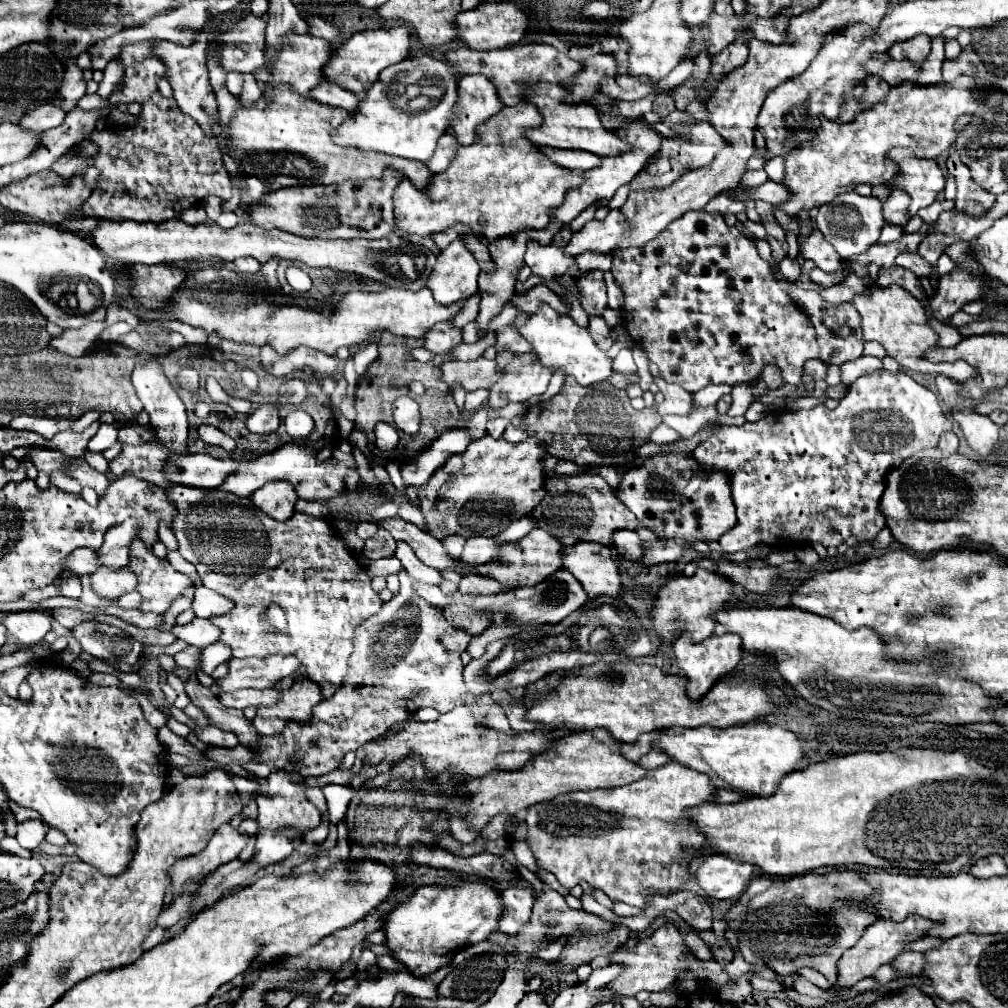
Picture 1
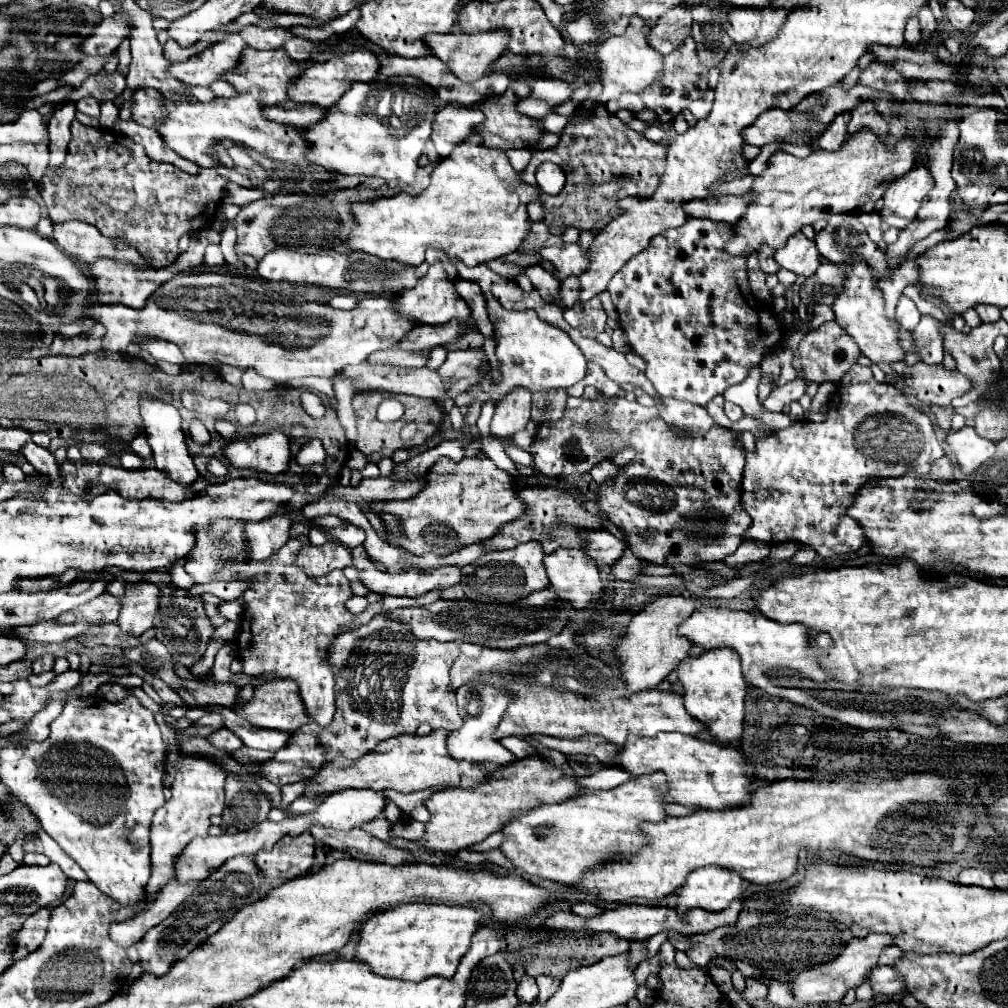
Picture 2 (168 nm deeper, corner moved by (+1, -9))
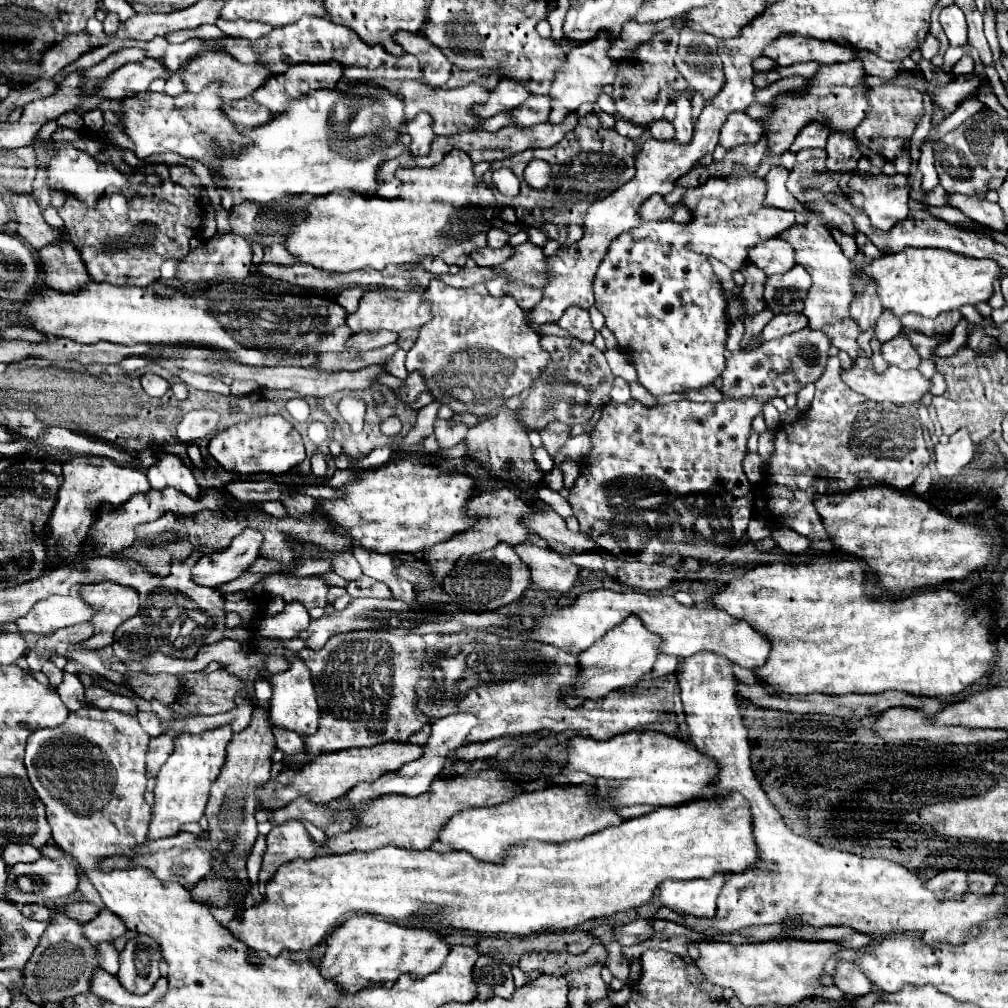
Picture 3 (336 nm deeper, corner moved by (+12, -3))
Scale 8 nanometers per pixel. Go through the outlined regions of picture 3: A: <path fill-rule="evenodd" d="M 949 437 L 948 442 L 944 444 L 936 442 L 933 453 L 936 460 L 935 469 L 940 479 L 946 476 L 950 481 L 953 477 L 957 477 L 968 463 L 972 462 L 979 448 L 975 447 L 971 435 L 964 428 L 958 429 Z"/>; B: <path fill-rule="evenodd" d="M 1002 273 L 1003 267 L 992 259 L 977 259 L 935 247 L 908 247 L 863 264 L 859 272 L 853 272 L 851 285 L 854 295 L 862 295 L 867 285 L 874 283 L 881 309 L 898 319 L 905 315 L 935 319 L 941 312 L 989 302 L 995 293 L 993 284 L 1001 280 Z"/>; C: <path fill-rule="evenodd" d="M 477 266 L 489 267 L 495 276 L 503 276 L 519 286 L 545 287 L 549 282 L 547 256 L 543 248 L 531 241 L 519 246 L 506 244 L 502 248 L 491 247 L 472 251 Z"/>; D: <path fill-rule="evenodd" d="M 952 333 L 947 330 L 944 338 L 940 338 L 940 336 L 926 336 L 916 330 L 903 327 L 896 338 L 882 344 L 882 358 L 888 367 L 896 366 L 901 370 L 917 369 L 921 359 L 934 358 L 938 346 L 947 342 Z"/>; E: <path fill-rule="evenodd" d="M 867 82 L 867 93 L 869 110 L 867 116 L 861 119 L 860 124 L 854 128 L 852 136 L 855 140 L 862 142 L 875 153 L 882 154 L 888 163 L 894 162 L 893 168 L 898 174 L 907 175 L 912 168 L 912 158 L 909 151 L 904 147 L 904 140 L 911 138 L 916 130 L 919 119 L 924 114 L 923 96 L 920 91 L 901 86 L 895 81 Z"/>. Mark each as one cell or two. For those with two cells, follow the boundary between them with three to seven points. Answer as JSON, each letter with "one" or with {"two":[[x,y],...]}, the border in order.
{"A":"one","B":"one","C":{"two":[[514,247],[510,255],[503,261],[488,266]]},"D":{"two":[[901,333],[905,335],[921,358]]},"E":"one"}

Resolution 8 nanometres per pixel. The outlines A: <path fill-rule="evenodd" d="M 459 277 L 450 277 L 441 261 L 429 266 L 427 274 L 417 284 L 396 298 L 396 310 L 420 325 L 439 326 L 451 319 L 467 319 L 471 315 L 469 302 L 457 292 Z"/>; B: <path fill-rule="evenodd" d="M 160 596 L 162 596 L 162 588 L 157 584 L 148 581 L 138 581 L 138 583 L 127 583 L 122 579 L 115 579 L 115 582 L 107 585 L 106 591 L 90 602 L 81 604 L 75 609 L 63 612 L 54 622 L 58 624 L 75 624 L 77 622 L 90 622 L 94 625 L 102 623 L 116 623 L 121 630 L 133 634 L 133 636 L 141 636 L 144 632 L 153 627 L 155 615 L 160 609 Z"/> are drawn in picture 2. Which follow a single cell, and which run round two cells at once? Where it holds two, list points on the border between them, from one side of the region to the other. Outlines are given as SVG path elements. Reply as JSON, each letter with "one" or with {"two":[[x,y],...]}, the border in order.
{"A":"one","B":{"two":[[105,591],[113,594],[122,604],[119,608],[116,623]]}}

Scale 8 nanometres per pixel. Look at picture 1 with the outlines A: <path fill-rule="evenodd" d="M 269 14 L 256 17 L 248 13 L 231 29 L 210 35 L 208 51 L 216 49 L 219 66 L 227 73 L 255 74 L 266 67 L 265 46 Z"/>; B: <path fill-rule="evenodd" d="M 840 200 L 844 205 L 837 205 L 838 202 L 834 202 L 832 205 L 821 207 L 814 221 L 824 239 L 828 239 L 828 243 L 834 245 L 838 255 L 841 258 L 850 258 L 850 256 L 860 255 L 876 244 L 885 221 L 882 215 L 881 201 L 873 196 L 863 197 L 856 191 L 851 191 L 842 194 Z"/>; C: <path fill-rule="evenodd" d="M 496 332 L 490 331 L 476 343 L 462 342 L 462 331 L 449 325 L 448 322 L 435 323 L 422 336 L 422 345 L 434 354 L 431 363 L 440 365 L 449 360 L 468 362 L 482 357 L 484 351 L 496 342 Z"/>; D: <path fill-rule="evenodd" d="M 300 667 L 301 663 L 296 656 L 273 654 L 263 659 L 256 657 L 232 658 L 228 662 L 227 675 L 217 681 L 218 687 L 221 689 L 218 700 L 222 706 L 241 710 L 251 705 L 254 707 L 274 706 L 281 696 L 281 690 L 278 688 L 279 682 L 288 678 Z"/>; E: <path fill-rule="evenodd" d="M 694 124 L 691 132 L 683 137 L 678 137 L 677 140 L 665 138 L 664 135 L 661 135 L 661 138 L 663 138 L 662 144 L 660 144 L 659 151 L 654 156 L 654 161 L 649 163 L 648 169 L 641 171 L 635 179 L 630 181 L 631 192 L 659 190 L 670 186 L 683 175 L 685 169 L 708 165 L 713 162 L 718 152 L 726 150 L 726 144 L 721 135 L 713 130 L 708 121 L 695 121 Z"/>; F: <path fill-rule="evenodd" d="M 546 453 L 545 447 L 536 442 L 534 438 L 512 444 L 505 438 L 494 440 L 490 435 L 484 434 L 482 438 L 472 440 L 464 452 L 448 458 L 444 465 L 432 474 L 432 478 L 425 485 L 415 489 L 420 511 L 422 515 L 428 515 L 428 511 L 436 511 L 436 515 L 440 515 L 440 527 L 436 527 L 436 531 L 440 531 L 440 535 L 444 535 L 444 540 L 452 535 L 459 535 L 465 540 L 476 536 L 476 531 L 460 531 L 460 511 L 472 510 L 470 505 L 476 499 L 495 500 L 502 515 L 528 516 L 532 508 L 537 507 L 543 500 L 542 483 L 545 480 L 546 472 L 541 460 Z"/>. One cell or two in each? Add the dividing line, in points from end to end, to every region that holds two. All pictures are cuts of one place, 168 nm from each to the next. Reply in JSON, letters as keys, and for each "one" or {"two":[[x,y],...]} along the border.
{"A":"one","B":"one","C":{"two":[[461,342],[449,351],[434,356]]},"D":{"two":[[277,687],[254,688],[246,686],[233,691],[221,691]]},"E":"one","F":"one"}

